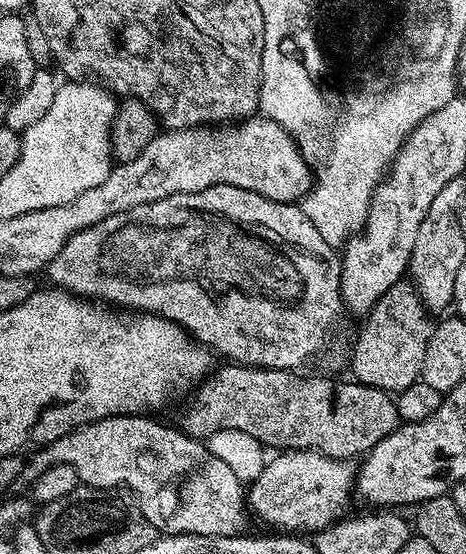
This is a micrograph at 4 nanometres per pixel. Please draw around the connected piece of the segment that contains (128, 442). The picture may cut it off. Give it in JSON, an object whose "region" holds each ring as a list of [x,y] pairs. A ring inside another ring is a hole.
{"region":[[[117,414],[113,418],[104,418],[103,420],[95,420],[91,424],[87,424],[86,426],[80,426],[79,428],[75,428],[71,432],[67,432],[67,436],[59,436],[59,440],[55,440],[51,444],[47,444],[46,446],[42,446],[30,453],[28,457],[25,458],[25,467],[23,468],[23,472],[21,473],[20,481],[25,484],[31,484],[35,480],[39,480],[39,476],[43,476],[43,472],[47,472],[47,468],[51,468],[55,464],[71,464],[71,468],[75,468],[75,473],[79,475],[79,480],[82,484],[86,486],[94,486],[97,490],[107,490],[112,491],[114,488],[121,488],[117,486],[126,486],[127,489],[130,490],[128,493],[131,495],[132,501],[136,504],[137,507],[141,509],[141,515],[144,516],[149,523],[152,524],[154,531],[160,532],[162,535],[168,536],[171,534],[198,534],[199,536],[211,536],[212,538],[236,538],[238,536],[244,535],[246,533],[245,530],[249,526],[249,518],[251,522],[251,514],[250,511],[247,509],[247,490],[246,487],[243,485],[243,481],[241,480],[239,475],[236,475],[235,472],[231,472],[231,468],[227,466],[223,462],[223,460],[219,459],[218,456],[212,454],[212,452],[206,446],[204,441],[198,440],[190,436],[190,434],[186,434],[184,429],[178,428],[177,430],[173,426],[164,426],[161,422],[156,422],[156,417],[153,416],[142,416],[140,414]]]}

